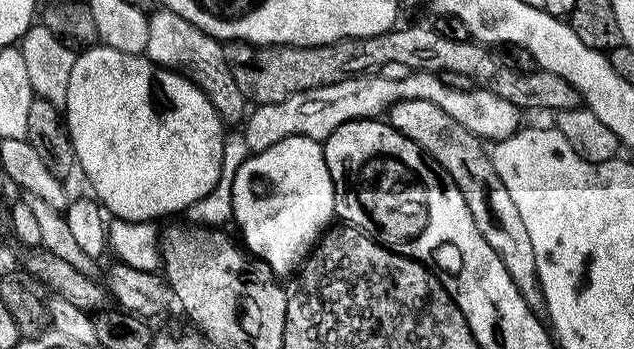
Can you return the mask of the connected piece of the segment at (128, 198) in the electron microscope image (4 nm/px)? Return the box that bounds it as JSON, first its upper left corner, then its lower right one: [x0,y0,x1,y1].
[63,45,226,223]

